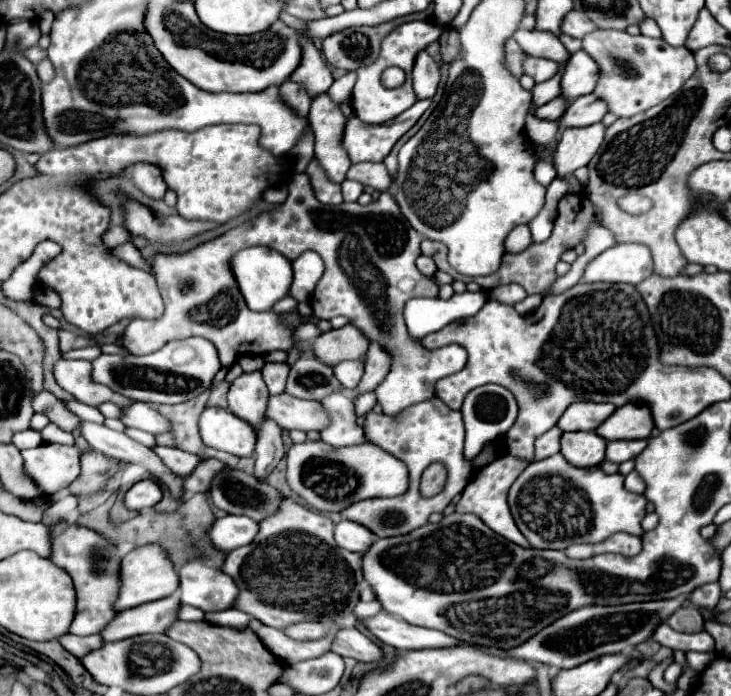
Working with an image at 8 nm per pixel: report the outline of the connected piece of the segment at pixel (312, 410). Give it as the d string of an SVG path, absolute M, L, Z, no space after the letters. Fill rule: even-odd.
M288 393L270 397L266 415L272 417L282 429L298 429L308 433L328 427L328 413L322 409L322 403L296 399Z

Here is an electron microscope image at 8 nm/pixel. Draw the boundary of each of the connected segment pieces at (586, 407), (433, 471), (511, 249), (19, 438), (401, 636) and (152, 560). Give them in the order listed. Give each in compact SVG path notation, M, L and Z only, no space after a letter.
M577 401L564 411L558 427L562 431L594 431L614 413L614 409L616 407L612 403Z
M440 463L430 465L422 474L420 491L423 497L431 497L438 494L444 488L447 473Z
M518 225L516 229L512 229L512 233L506 237L506 251L508 253L518 253L522 249L526 249L532 243L530 237L530 227L528 225Z
M26 429L22 433L16 433L12 443L22 451L22 449L30 449L30 447L42 445L42 437L40 437L40 433L36 429Z
M380 611L374 617L364 619L364 625L382 641L392 647L398 647L400 651L412 651L412 649L448 649L456 645L470 645L464 641L454 641L454 637L448 637L446 633L440 633L436 629L416 627L402 619L396 619L388 615L386 611Z
M148 543L142 547L132 549L122 559L122 585L120 585L120 597L116 601L116 611L124 611L148 601L156 601L162 597L172 595L178 589L178 573L174 571L172 561L168 559L168 551L158 543Z

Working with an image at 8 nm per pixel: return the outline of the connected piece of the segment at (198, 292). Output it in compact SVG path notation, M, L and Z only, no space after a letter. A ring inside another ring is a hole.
M354 163L350 165L346 179L356 179L362 185L374 185L374 189L384 193L368 205L324 205L316 201L314 191L290 193L286 203L256 215L212 241L200 243L190 251L152 255L150 267L166 311L158 321L130 321L122 335L126 349L132 355L148 355L162 349L172 339L200 335L216 345L222 365L232 365L238 357L248 353L264 355L274 349L290 351L296 343L292 341L292 329L284 327L273 311L254 312L248 309L230 265L232 257L240 249L252 245L266 245L288 259L296 259L302 251L312 249L322 257L326 267L312 295L312 311L316 319L330 321L342 315L356 325L368 341L380 343L380 347L392 357L390 373L376 387L382 411L386 415L398 415L414 403L432 399L436 381L458 373L466 365L466 351L460 345L446 345L430 351L424 349L422 343L416 345L416 341L408 341L408 329L404 329L404 301L412 297L436 297L440 289L414 265L420 255L422 237L408 225L408 219L400 213L396 199L386 191L392 185L392 177L384 163Z

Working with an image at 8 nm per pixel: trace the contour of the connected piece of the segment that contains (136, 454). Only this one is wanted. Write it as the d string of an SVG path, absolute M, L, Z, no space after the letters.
M82 421L80 423L80 431L84 435L84 439L100 453L108 455L108 457L116 457L128 463L138 463L142 467L146 467L158 481L162 481L172 497L182 499L184 495L184 477L174 475L162 461L160 457L156 457L156 453L152 453L150 447L144 447L142 443L136 443L134 439L130 439L124 433L116 433L104 425L96 425L96 423L88 423Z

